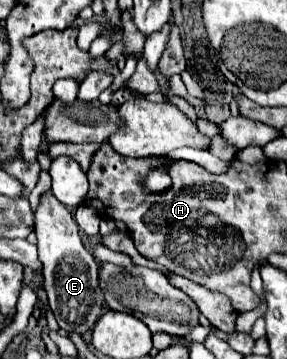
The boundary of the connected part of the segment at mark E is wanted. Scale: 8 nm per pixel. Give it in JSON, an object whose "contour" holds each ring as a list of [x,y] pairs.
{"contour":[[[45,191],[35,209],[35,235],[39,247],[39,261],[43,263],[45,291],[49,297],[49,307],[65,331],[75,331],[85,335],[93,329],[95,321],[103,313],[103,291],[99,289],[99,269],[95,257],[85,249],[79,225],[71,211],[63,207],[51,191]]]}

